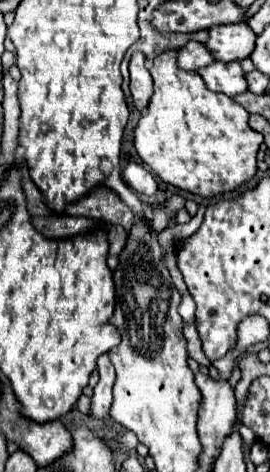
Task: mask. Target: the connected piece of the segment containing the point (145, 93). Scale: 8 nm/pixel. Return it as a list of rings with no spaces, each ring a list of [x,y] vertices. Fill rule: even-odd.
[[[135,51],[129,61],[129,73],[131,73],[131,93],[133,93],[133,103],[139,111],[145,111],[149,105],[149,99],[153,95],[153,79],[151,73],[145,67],[145,57],[143,53]]]

